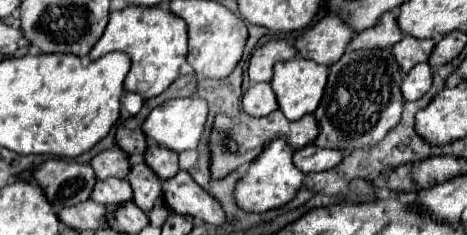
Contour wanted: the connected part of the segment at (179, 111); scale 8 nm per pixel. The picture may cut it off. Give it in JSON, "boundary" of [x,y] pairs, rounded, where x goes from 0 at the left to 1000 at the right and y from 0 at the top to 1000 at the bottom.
{"boundary":[[[413,404],[413,413],[396,413],[396,421],[362,421],[349,447],[332,455],[319,498],[306,523],[306,566],[315,574],[315,591],[323,591],[336,617],[349,617],[366,643],[400,643],[400,634],[422,634],[430,574],[439,557],[439,523],[448,498],[448,447],[439,421]]]}

